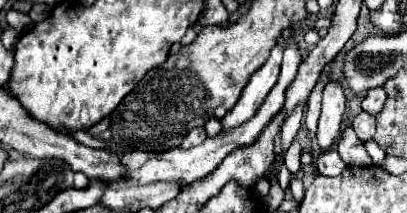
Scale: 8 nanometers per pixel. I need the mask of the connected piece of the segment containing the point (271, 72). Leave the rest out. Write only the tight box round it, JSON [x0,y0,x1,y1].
[221,46,283,134]

